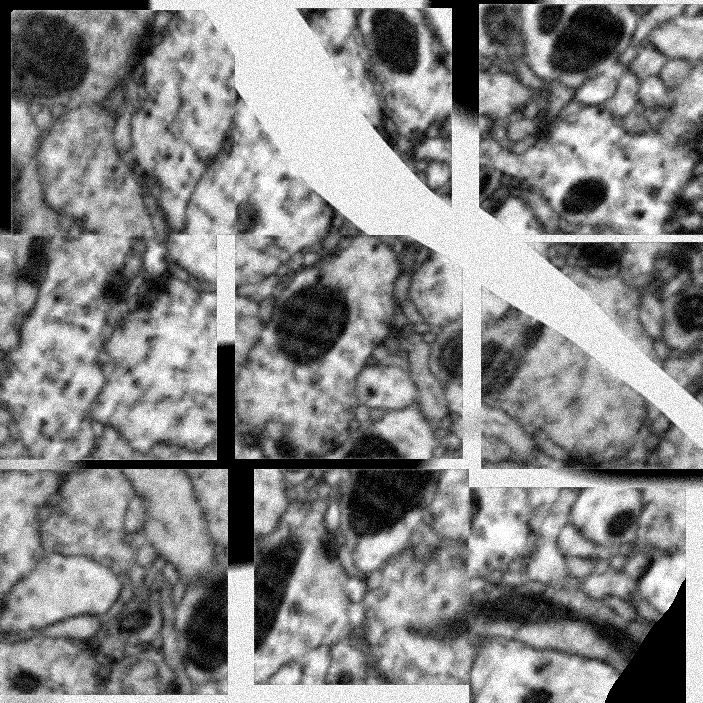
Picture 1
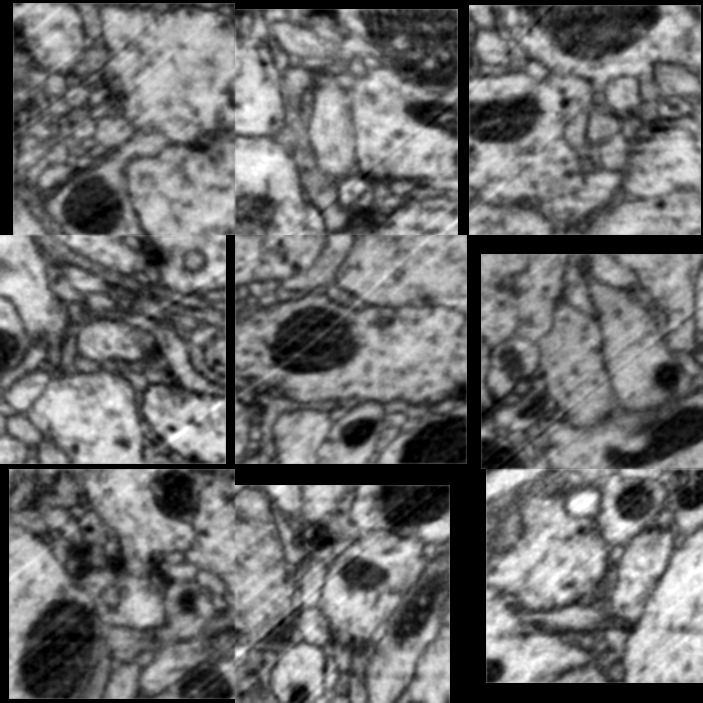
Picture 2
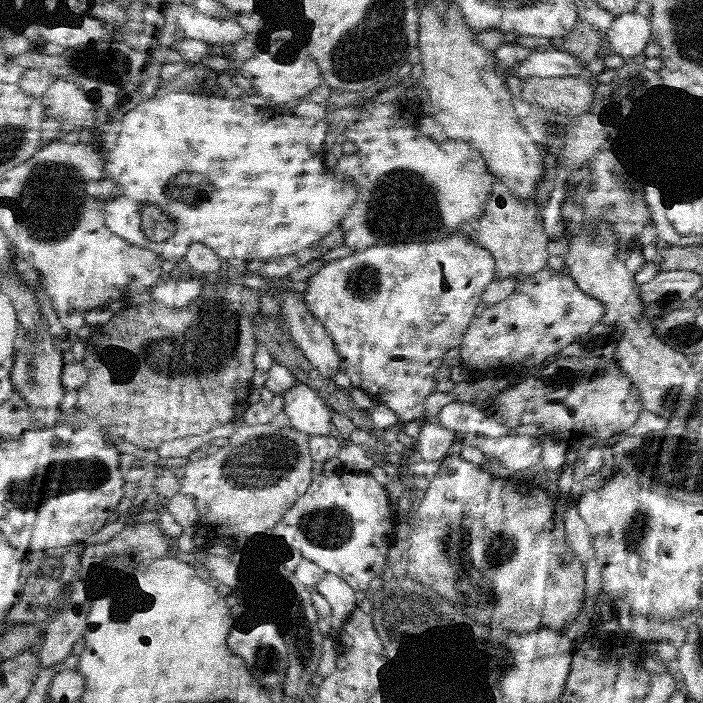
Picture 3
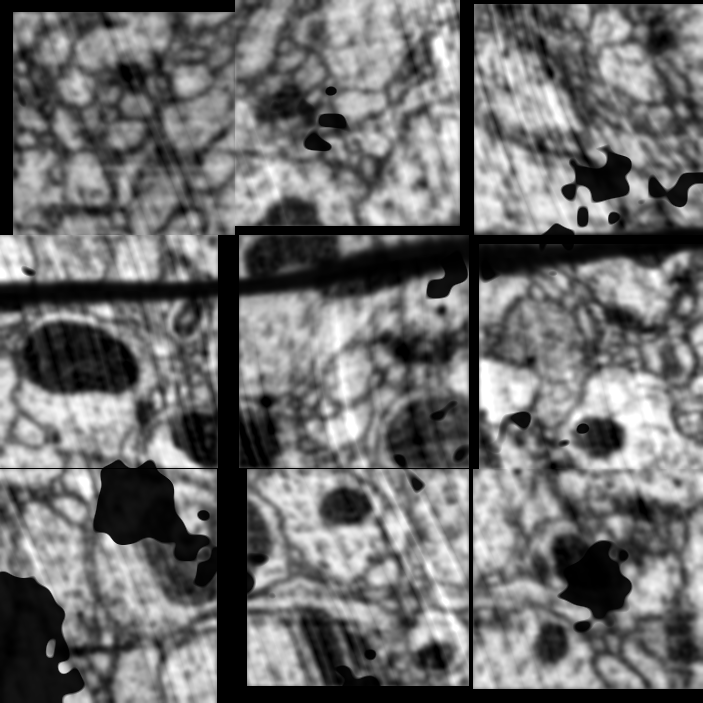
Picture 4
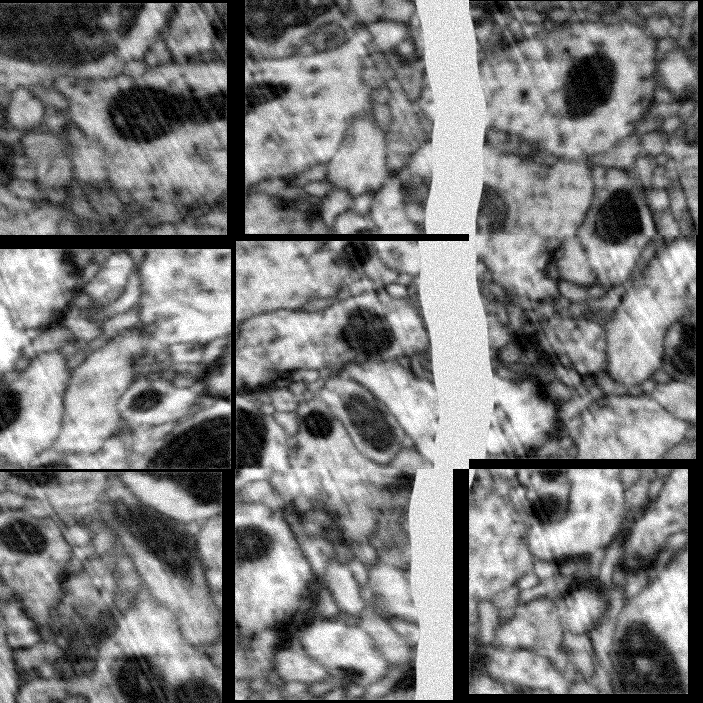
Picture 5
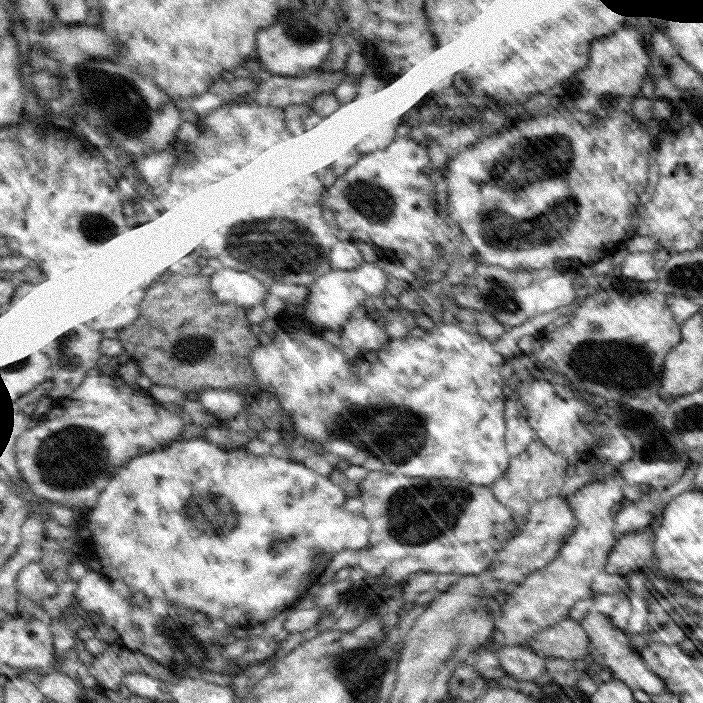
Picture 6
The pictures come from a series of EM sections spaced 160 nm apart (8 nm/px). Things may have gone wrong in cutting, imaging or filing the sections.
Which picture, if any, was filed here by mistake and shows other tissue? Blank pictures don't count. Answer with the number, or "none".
none

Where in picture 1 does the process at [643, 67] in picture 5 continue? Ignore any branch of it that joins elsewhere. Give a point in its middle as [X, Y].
[191, 87]

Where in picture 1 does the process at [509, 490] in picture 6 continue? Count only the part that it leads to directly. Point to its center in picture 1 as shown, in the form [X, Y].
[258, 488]

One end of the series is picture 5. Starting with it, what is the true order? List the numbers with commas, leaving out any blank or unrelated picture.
5, 2, 1, 4, 6, 3

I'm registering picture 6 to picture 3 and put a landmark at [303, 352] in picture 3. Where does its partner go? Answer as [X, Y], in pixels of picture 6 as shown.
[329, 373]

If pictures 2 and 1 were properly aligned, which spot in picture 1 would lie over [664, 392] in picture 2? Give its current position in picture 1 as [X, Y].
[199, 620]

